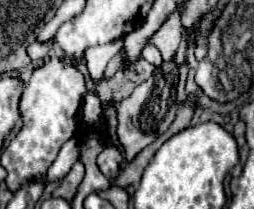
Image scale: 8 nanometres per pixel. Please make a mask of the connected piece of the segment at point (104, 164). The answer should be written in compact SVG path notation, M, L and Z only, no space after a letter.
M107 146L101 154L99 154L99 168L107 178L115 178L119 172L119 164L123 162L123 156L117 148Z

